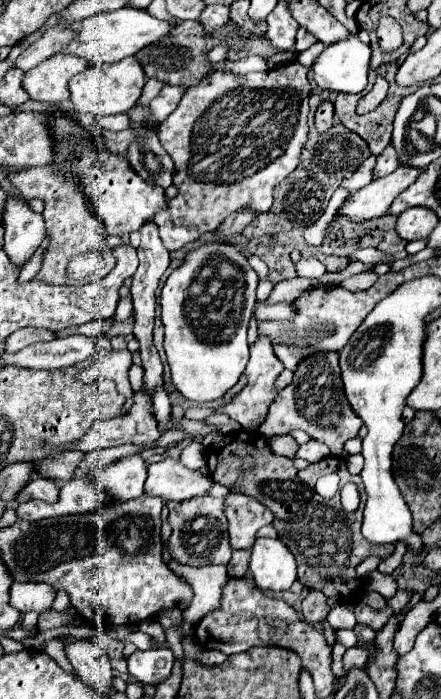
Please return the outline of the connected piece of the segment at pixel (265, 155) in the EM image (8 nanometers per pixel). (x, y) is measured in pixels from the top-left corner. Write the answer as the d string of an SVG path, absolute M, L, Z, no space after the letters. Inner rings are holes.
M289 61L263 73L215 73L183 93L177 109L159 125L157 133L163 149L175 163L173 185L179 189L173 199L167 199L165 211L155 215L161 241L169 251L181 249L201 233L215 231L225 217L237 209L251 207L263 213L271 207L275 185L279 185L297 167L301 149L307 141L307 99L311 91L307 73L309 69L299 61ZM257 159L269 159L269 167L263 165L261 169Z

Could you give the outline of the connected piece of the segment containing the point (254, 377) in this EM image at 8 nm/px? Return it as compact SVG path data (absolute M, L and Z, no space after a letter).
M259 335L257 341L251 345L251 359L245 367L245 373L247 375L247 385L229 401L229 405L221 406L217 410L212 410L209 408L201 407L195 408L191 407L185 410L184 417L190 420L203 420L209 415L215 415L215 413L225 413L229 415L231 419L235 419L243 429L257 429L259 423L265 419L267 415L267 409L271 405L271 401L275 399L275 391L273 389L273 383L275 383L275 377L283 371L283 365L281 361L277 359L277 355L273 355L273 343L269 343L269 337L265 335Z

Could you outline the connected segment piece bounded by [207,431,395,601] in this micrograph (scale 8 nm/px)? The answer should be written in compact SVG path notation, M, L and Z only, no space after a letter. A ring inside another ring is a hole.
M237 431L229 433L221 443L215 443L207 449L207 465L209 465L209 477L217 483L225 485L225 449L235 457L241 459L243 471L237 483L233 483L229 489L237 493L245 493L261 501L265 507L269 507L275 515L275 529L279 539L291 549L291 553L297 559L299 565L299 581L309 589L319 589L327 597L339 595L343 601L357 599L361 595L361 581L355 577L355 567L365 561L371 555L387 557L393 553L393 545L373 545L361 535L361 521L367 501L364 485L359 475L351 475L347 471L347 461L339 455L329 455L327 459L321 459L319 463L309 465L307 469L295 469L293 463L285 457L275 455L269 449L267 439L259 431ZM325 473L339 473L341 481L353 481L361 495L361 504L355 513L347 513L341 505L339 493L331 499L319 497L315 491L315 481Z

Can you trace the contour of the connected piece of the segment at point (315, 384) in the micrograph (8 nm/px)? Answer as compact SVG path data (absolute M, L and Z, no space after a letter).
M319 351L305 357L297 365L291 385L287 385L277 395L259 431L267 439L271 439L275 435L285 435L293 429L303 429L313 439L325 443L331 449L331 453L341 453L343 443L347 439L353 439L361 429L361 425L363 425L361 417L349 407L349 401L345 399L345 389L341 383L341 369L339 369L339 351Z

